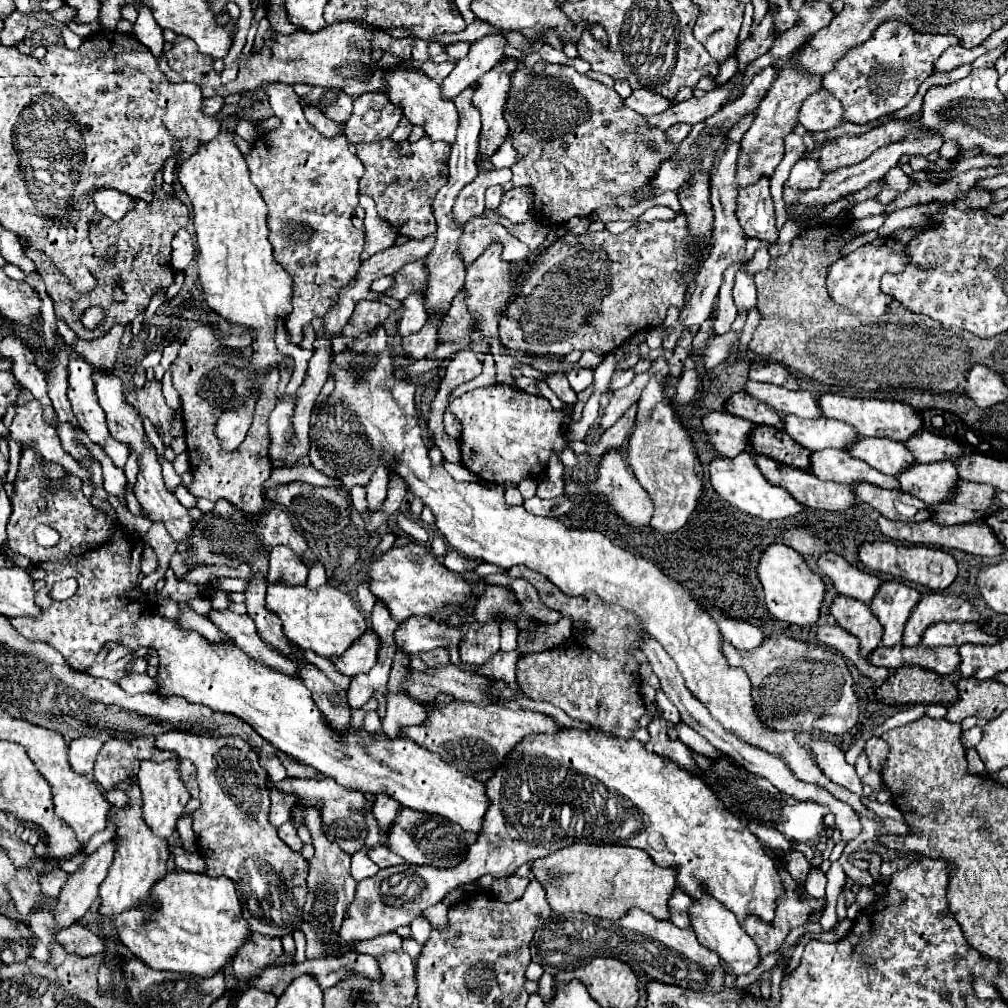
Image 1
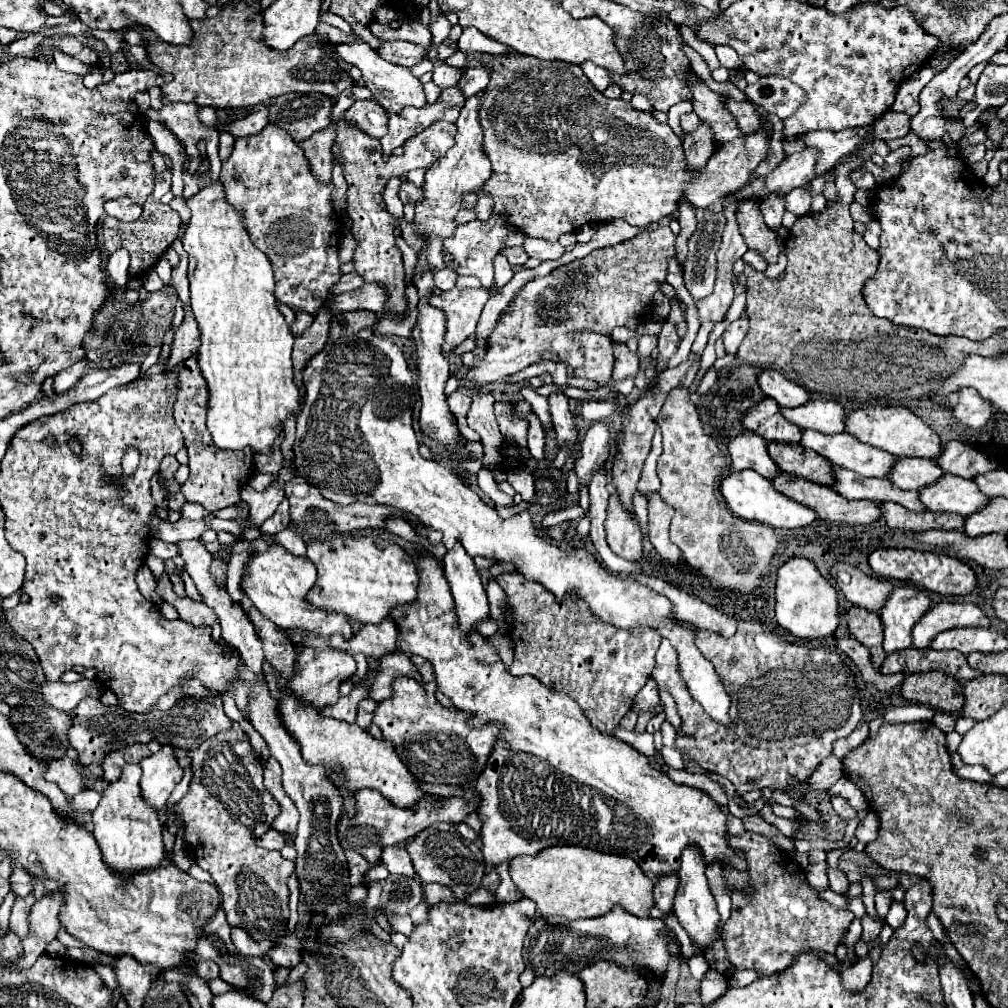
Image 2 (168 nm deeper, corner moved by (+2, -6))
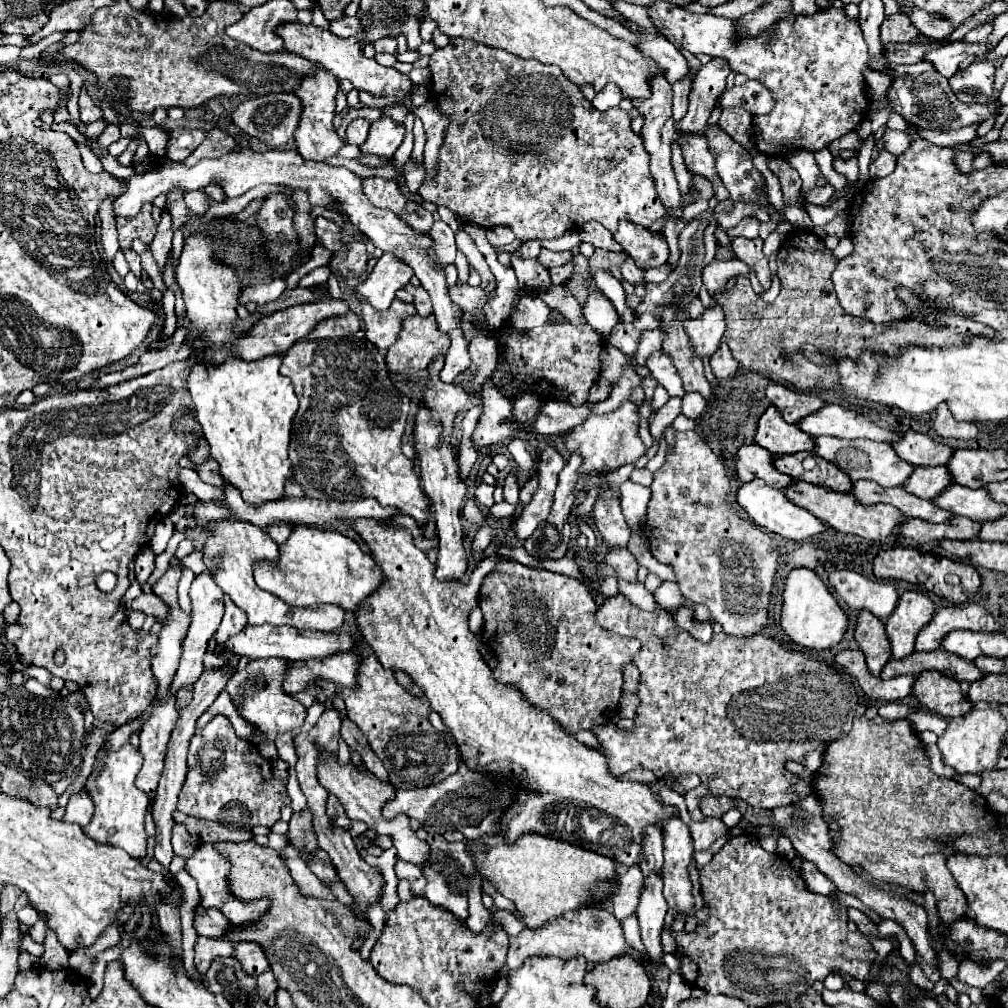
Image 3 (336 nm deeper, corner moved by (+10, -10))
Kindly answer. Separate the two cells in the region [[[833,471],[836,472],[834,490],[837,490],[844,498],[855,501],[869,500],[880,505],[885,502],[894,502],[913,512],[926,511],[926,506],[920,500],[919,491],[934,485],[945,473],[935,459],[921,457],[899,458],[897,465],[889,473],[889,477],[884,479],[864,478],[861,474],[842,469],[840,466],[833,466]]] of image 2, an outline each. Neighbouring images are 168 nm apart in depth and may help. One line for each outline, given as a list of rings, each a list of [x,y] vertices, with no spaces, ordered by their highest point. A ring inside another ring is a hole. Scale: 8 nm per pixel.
[[[905,457],[897,460],[889,479],[901,490],[920,491],[934,485],[944,473],[935,459]]]
[[[833,466],[833,471],[836,472],[834,490],[848,500],[869,500],[880,505],[894,502],[913,512],[926,511],[926,506],[920,500],[919,491],[901,490],[889,477],[864,478],[861,474],[842,469],[840,466]]]

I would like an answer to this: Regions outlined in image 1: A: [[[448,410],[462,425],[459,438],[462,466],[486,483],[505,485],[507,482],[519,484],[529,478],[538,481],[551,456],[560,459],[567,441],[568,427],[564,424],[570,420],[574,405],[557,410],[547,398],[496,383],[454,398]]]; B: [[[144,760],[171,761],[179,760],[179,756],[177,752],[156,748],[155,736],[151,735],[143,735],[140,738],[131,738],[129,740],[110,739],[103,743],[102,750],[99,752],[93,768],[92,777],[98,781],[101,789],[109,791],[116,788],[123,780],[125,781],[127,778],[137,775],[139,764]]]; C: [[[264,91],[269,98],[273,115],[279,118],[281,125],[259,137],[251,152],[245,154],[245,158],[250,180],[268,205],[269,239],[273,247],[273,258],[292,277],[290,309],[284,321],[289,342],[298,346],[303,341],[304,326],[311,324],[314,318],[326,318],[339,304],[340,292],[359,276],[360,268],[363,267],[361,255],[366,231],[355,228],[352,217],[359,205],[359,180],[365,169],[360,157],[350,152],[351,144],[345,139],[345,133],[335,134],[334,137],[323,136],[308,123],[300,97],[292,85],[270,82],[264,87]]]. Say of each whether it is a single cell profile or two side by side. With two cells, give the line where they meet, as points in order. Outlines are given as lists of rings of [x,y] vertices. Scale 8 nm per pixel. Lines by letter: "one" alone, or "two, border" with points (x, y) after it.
A: one
B: one
C: one

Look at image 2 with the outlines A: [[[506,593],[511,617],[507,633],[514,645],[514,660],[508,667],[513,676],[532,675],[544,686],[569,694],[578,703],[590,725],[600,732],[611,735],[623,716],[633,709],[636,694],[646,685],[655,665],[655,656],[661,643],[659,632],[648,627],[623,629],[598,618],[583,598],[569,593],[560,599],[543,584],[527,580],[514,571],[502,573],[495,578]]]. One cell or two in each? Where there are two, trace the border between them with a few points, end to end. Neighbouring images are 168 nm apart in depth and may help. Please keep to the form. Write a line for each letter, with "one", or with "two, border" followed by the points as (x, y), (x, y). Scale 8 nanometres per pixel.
A: one

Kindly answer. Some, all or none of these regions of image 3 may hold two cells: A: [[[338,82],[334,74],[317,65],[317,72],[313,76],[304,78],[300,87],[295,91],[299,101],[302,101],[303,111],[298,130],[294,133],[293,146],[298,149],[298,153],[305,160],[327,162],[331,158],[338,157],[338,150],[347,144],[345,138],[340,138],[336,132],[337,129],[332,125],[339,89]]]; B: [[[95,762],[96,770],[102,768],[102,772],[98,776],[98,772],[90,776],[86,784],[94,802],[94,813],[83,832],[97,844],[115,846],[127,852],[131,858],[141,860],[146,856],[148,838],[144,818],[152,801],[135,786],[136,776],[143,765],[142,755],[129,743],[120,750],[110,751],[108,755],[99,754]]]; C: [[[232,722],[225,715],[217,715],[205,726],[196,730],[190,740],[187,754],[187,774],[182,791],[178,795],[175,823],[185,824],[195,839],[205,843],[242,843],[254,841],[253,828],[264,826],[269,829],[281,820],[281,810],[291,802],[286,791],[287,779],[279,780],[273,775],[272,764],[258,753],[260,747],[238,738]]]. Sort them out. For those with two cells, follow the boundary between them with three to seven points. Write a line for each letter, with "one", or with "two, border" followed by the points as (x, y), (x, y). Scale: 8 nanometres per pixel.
A: one
B: one
C: two, border (177, 811), (235, 828), (244, 826), (251, 830)

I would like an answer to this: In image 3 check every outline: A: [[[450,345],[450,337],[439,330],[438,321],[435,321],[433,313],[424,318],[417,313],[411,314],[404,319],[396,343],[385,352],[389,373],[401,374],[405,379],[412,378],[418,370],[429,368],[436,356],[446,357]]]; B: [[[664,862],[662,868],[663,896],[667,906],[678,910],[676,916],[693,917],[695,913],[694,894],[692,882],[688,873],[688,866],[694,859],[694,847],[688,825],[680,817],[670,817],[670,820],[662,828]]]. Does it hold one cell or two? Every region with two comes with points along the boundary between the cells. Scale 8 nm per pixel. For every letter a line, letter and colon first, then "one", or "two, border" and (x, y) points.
A: one
B: one

